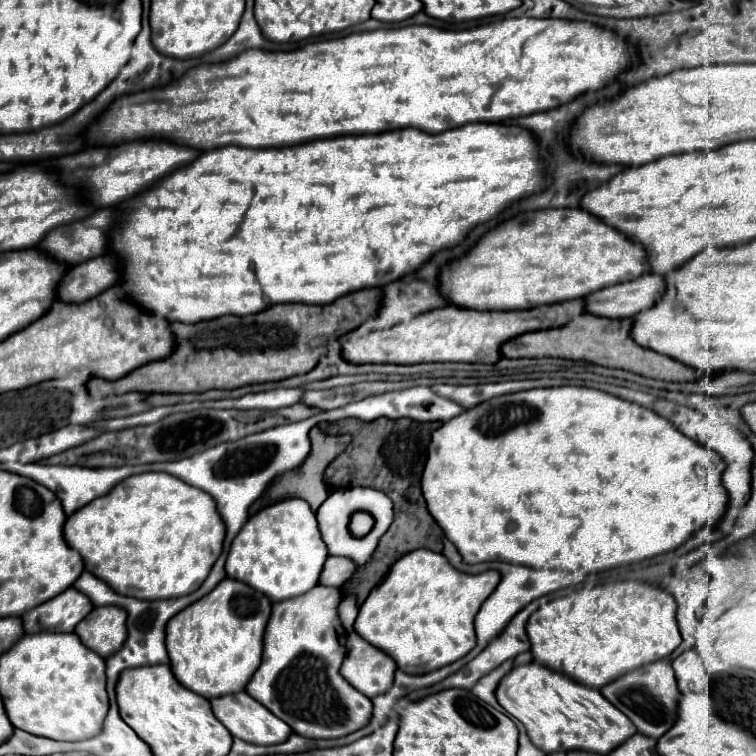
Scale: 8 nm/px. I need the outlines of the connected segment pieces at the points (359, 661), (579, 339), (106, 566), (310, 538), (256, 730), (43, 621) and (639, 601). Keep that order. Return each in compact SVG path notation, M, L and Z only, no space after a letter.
M357 632L347 636L347 654L341 666L341 674L367 698L387 692L387 688L391 688L395 670L397 664L389 658L389 654L371 646Z
M583 314L575 318L573 322L567 322L565 326L573 328L549 328L549 330L539 330L539 332L527 332L521 336L515 336L507 340L501 346L503 358L537 358L537 356L553 356L553 358L567 358L567 360L587 360L591 364L607 366L607 368L621 368L629 370L647 378L657 378L657 380L669 380L669 382L689 382L689 380L699 380L703 378L703 372L697 372L693 368L687 368L685 364L667 358L663 354L657 354L653 350L641 348L629 338L629 330L633 326L633 320L605 320L599 316L589 316Z
M147 472L125 478L105 496L95 498L95 502L67 516L63 536L67 544L81 554L85 570L111 586L117 594L139 600L161 600L195 592L203 584L203 578L207 578L223 548L223 520L209 494L179 482L179 478L171 474Z
M289 498L253 514L231 542L225 570L247 586L267 594L273 602L299 596L317 584L319 570L327 560L327 548L319 538L315 514L305 500Z
M237 692L237 694L227 694L227 696L219 696L211 700L211 708L213 714L217 716L217 720L235 736L241 738L249 744L281 744L289 738L291 730L289 726L279 720L277 716L273 716L263 704L255 702L247 692Z
M67 588L55 598L21 614L25 634L35 632L73 632L75 626L91 612L91 602L75 588Z
M625 580L613 582L605 586L595 586L591 590L577 588L567 592L565 596L553 598L547 604L541 604L527 622L527 634L531 638L531 652L535 662L563 672L569 678L601 688L605 682L613 682L615 678L659 658L669 656L679 644L681 634L677 628L677 602L675 598L659 586L639 582L639 580Z

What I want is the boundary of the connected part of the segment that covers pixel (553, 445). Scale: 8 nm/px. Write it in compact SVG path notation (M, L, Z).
M561 386L561 388L535 388L513 394L503 394L481 402L463 414L447 420L441 428L431 434L427 446L427 462L421 474L421 494L427 502L429 514L441 526L445 536L457 546L463 562L477 564L487 560L501 560L509 564L521 564L531 568L561 568L561 570L609 570L615 566L633 564L681 546L693 532L703 528L707 522L717 520L727 506L727 492L721 486L721 470L725 464L705 446L691 442L687 436L679 434L659 414L639 404L621 400L607 392L579 388L579 386Z

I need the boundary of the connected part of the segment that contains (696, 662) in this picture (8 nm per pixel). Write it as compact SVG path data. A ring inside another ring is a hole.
M687 650L681 656L677 656L673 660L673 670L675 670L675 678L677 678L677 684L679 684L679 690L683 694L705 690L711 684L711 678L705 672L703 660L701 660L697 650Z

